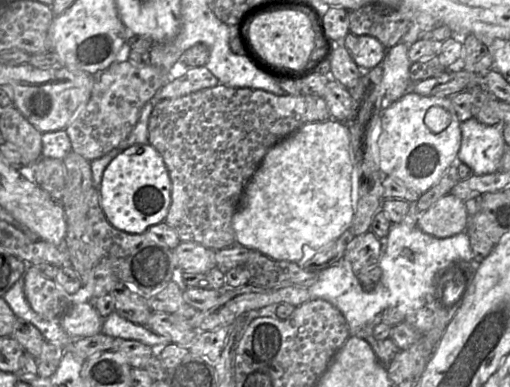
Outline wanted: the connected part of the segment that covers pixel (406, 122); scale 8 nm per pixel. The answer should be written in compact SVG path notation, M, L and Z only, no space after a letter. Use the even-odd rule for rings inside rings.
M408 90L399 100L385 105L381 113L381 133L378 139L380 170L414 190L423 194L434 186L444 172L457 161L457 154L461 144L461 122L449 97L423 96L413 90ZM432 106L440 106L450 114L450 124L439 133L432 132L425 125L425 115Z

